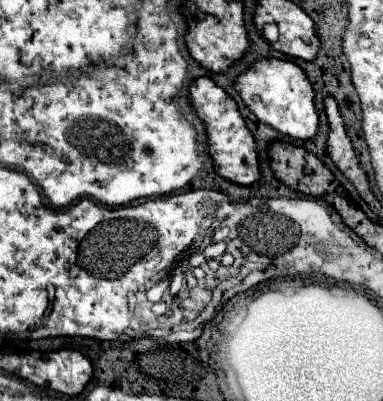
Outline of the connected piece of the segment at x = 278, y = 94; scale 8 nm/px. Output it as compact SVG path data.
M261 58L235 78L233 88L261 122L277 128L281 134L301 140L317 134L319 118L313 104L313 86L297 64L279 58Z

